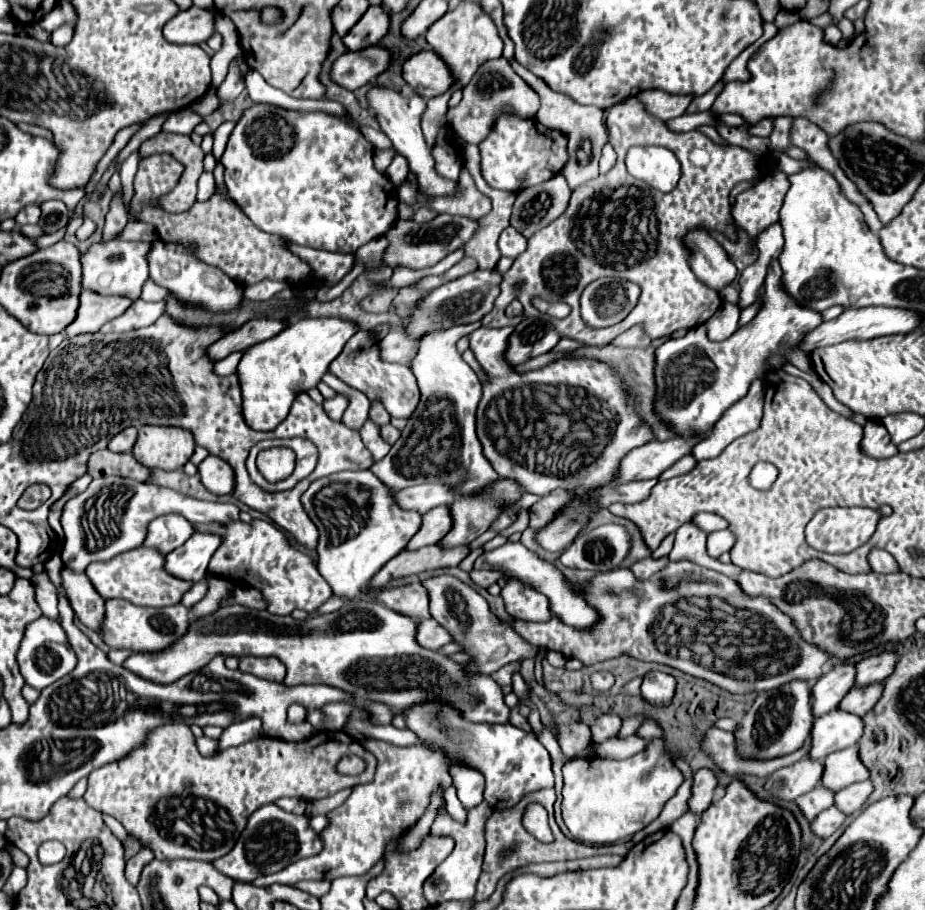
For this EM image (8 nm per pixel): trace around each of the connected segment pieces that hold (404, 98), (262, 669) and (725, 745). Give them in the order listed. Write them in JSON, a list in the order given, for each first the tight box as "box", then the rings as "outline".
[{"box":[366,85,456,197],"outline":[[[380,85],[370,87],[368,93],[366,93],[366,99],[368,99],[368,105],[370,105],[370,109],[374,111],[374,115],[378,119],[380,129],[394,143],[396,151],[408,159],[410,171],[414,171],[416,177],[418,177],[418,189],[428,193],[430,197],[454,193],[456,191],[456,183],[448,181],[448,179],[442,179],[434,171],[434,159],[432,159],[430,149],[428,149],[428,145],[424,143],[424,137],[422,137],[420,121],[422,121],[422,113],[426,111],[426,101],[420,99],[420,95],[416,95],[416,93],[406,95],[406,93],[402,93],[402,91],[394,89],[394,87],[380,87]]]},{"box":[240,655,286,681],"outline":[[[252,655],[242,657],[240,671],[254,673],[258,677],[274,679],[274,681],[284,681],[284,675],[286,675],[286,667],[276,657],[252,657]]]},{"box":[700,727,808,777],"outline":[[[712,727],[702,735],[700,747],[714,761],[714,765],[720,771],[728,773],[728,775],[750,773],[750,775],[758,775],[758,777],[768,777],[776,769],[800,761],[806,755],[808,743],[802,749],[798,749],[790,755],[784,755],[782,759],[770,759],[770,763],[742,763],[742,759],[738,759],[738,755],[734,755],[734,737],[732,737],[732,733]]]}]

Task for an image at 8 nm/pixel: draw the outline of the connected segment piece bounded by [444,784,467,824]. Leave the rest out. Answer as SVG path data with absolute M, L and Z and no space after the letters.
M453 784L444 792L444 800L446 802L446 810L452 818L465 824L467 821L467 811L460 803L456 794L456 788Z

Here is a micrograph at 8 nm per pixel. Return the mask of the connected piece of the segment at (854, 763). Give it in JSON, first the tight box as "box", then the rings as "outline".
{"box":[822,745,870,793],"outline":[[[856,745],[836,751],[824,759],[822,785],[834,793],[838,793],[840,789],[844,789],[852,783],[866,781],[868,777],[870,777],[870,773],[866,773],[866,767],[860,763]]]}

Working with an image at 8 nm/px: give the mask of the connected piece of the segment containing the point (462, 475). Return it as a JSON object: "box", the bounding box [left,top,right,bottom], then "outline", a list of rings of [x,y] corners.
{"box":[370,321,500,495],"outline":[[[476,321],[464,327],[434,331],[420,339],[418,355],[412,361],[412,371],[422,393],[420,405],[408,419],[390,453],[370,467],[370,471],[390,491],[400,491],[420,483],[442,483],[458,491],[458,495],[478,495],[486,491],[490,483],[500,481],[498,473],[484,457],[482,445],[476,437],[476,409],[482,399],[482,383],[456,351],[456,341],[480,325],[482,323]]]}

